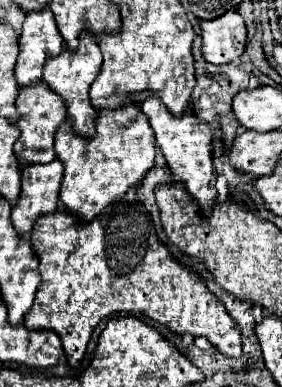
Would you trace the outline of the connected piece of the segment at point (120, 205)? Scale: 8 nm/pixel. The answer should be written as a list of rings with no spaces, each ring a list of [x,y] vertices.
[[[119,200],[117,204],[111,204],[103,212],[103,224],[101,220],[91,220],[91,224],[79,224],[77,228],[77,216],[69,212],[55,212],[45,214],[35,222],[35,232],[31,238],[33,250],[39,256],[39,272],[41,272],[41,284],[35,294],[35,302],[25,314],[25,326],[31,330],[55,330],[63,342],[63,350],[67,354],[67,360],[73,368],[79,366],[83,360],[87,342],[95,330],[95,326],[111,314],[143,314],[151,320],[157,320],[165,326],[169,326],[177,334],[193,334],[193,336],[205,336],[217,350],[221,350],[227,356],[241,356],[241,332],[235,328],[235,320],[225,312],[225,306],[213,296],[203,282],[199,274],[179,264],[169,248],[159,240],[155,224],[149,216],[149,212],[141,206],[137,200]]]

